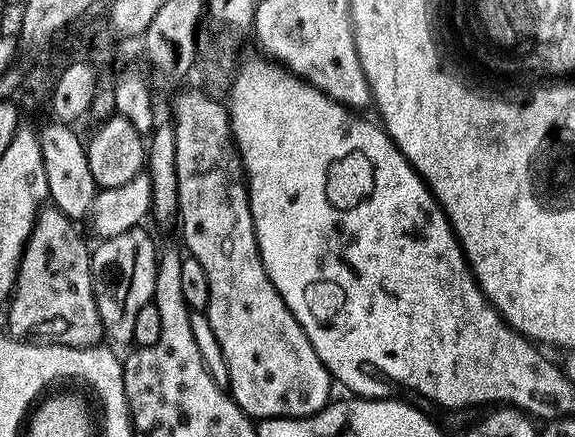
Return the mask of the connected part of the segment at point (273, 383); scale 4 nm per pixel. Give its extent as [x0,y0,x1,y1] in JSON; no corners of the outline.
[172,89,332,419]

